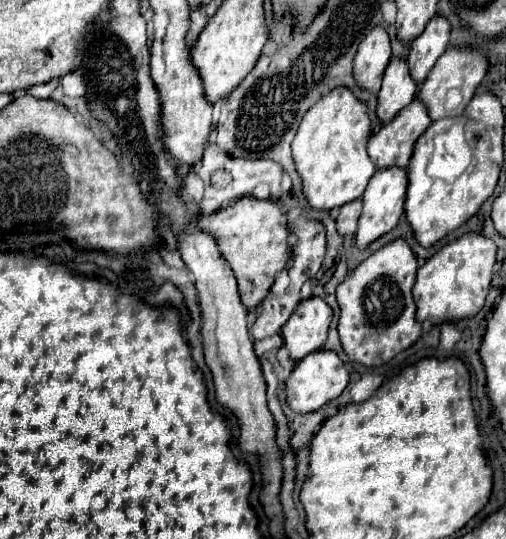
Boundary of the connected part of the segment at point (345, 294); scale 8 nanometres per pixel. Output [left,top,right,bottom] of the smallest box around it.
[337,240,421,368]

